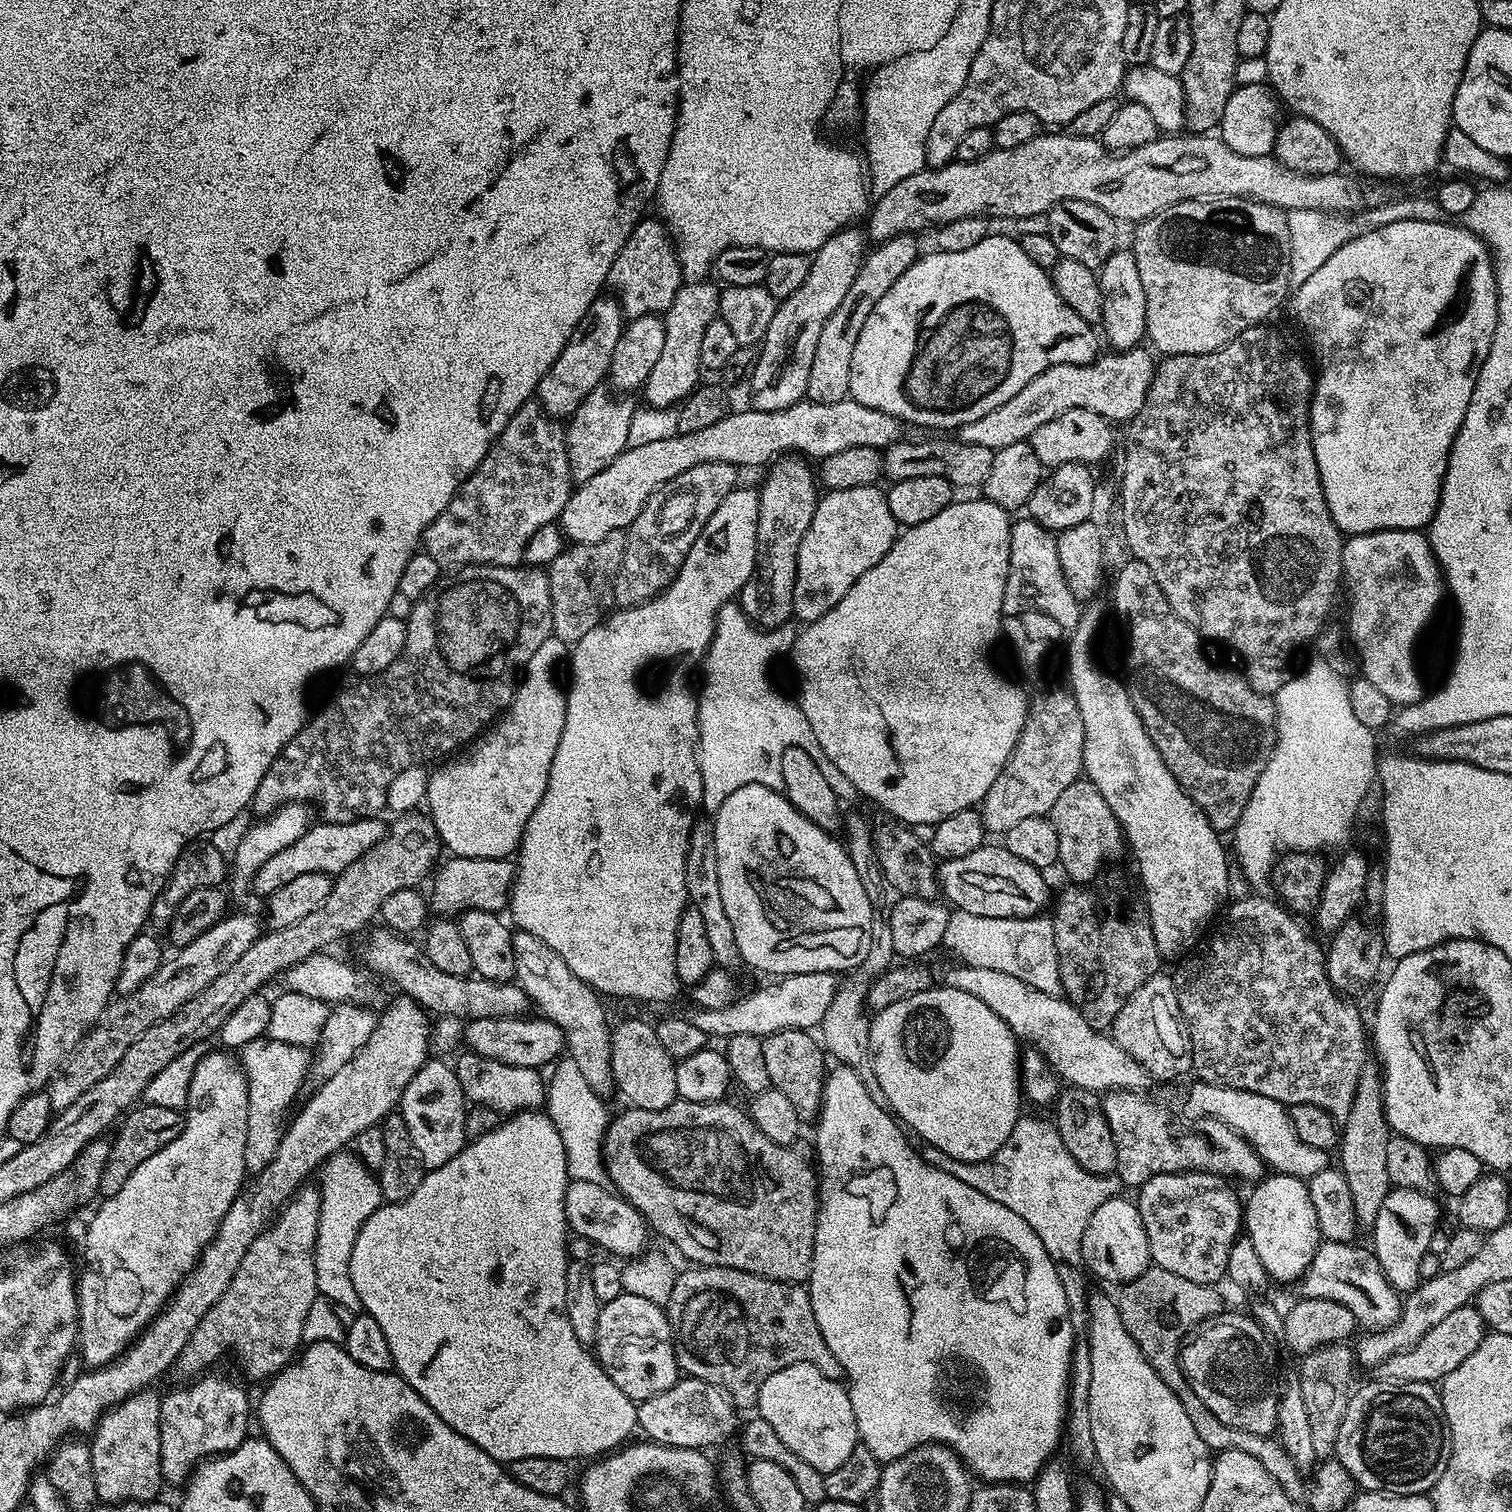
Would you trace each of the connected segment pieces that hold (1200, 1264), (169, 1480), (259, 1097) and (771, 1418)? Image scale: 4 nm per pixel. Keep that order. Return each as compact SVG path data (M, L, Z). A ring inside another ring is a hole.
M1171 1172L1170 1174L1158 1174L1150 1178L1144 1184L1139 1185L1137 1196L1134 1196L1134 1203L1137 1210L1142 1214L1142 1226L1146 1226L1146 1242L1150 1246L1152 1255L1151 1263L1162 1270L1170 1270L1170 1274L1178 1274L1178 1278L1190 1278L1190 1282L1199 1284L1219 1285L1228 1274L1228 1259L1230 1258L1230 1248L1234 1242L1242 1235L1242 1225L1244 1222L1244 1209L1242 1207L1242 1196L1239 1196L1231 1188L1229 1181L1222 1176L1215 1176L1209 1172Z
M201 1375L160 1401L160 1475L165 1485L183 1485L205 1460L233 1452L248 1436L247 1394L234 1381L212 1375Z
M261 1038L250 1042L245 1048L239 1049L238 1059L244 1070L244 1076L248 1080L248 1133L246 1134L246 1166L248 1172L255 1174L261 1172L274 1158L274 1154L280 1145L280 1137L286 1127L284 1111L288 1104L297 1103L296 1095L304 1084L304 1075L310 1072L310 1052L307 1047L290 1045L286 1042L276 1041L271 1038Z
M813 1364L786 1366L770 1374L770 1378L762 1382L755 1411L759 1419L774 1426L780 1441L794 1450L802 1462L810 1462L814 1470L825 1474L838 1470L838 1466L850 1458L860 1438L847 1387L840 1380L826 1378Z

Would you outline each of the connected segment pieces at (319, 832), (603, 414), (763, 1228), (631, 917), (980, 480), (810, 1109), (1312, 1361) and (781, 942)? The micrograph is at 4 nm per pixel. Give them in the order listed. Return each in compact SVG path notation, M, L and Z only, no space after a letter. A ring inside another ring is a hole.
M373 818L345 824L313 823L308 832L302 838L298 838L298 842L290 842L290 846L286 846L286 850L278 850L278 854L274 854L274 858L262 862L258 874L252 879L251 891L257 892L261 898L267 898L278 890L282 890L282 886L286 886L286 882L291 882L293 878L299 878L302 874L321 872L335 877L344 872L346 866L358 862L382 839L386 831L386 824L383 824L382 821L383 819Z
M598 387L584 399L582 406L578 406L578 410L567 421L564 434L566 438L566 454L570 462L573 481L577 485L585 484L590 478L594 478L594 474L602 474L602 470L606 470L606 466L610 466L610 462L614 462L614 458L618 458L618 454L622 454L625 448L628 447L630 418L637 410L637 405L635 403L631 404L628 400L631 399L617 394L607 387Z
M677 1098L673 1104L662 1110L642 1110L631 1106L625 1107L621 1116L613 1115L604 1134L604 1169L608 1172L611 1187L623 1196L629 1204L636 1207L637 1213L643 1216L664 1240L680 1247L682 1255L696 1266L709 1268L733 1268L761 1276L767 1280L777 1280L787 1284L804 1284L812 1272L814 1258L814 1234L816 1233L816 1214L818 1211L818 1172L813 1161L796 1146L788 1147L771 1141L752 1121L749 1113L742 1107L735 1108L729 1102L707 1104L706 1102L686 1102Z
M738 486L726 498L722 498L722 506L710 514L710 522L698 534L698 542L690 546L690 554L686 554L686 562L678 570L678 574L670 582L666 591L659 592L653 600L644 604L634 604L630 608L620 608L600 621L594 630L589 630L570 652L572 664L572 681L567 681L566 691L566 726L562 726L562 742L558 742L558 750L554 753L554 762L550 762L550 778L546 782L546 794L542 794L542 802L538 802L538 810L530 814L530 822L526 822L526 830L520 839L518 857L515 861L516 880L512 883L510 897L511 923L519 931L529 932L534 938L540 938L558 954L562 954L562 962L574 970L582 982L586 982L597 993L608 996L622 996L626 1000L672 1000L676 996L678 981L676 979L676 935L678 922L682 918L688 904L686 894L686 854L690 842L690 830L698 819L698 809L703 805L702 774L696 750L700 743L700 727L696 706L697 697L690 689L684 688L680 679L688 672L688 664L701 659L707 652L716 616L723 604L735 601L740 595L742 586L750 578L756 565L756 535L758 534L758 502L759 491L755 487Z
M905 438L883 449L884 476L889 481L906 478L946 478L953 489L976 488L984 483L990 466L994 466L995 451L986 446L963 444L959 438L952 440L911 440Z
M791 1028L778 1030L762 1039L762 1055L766 1062L766 1071L770 1073L770 1085L787 1097L801 1122L815 1121L824 1101L826 1052L821 1041L817 1037L815 1040L812 1035L811 1031L803 1028Z
M1347 1343L1327 1344L1303 1357L1299 1363L1298 1379L1302 1386L1302 1398L1306 1398L1306 1414L1310 1417L1314 1454L1317 1458L1328 1458L1335 1453L1338 1426L1342 1426L1348 1398L1354 1391L1354 1383L1352 1384L1354 1352Z
M761 784L742 786L742 790L734 790L726 802L714 813L712 820L714 834L714 850L718 850L718 887L722 889L722 907L726 910L726 918L734 922L734 939L738 941L740 959L745 965L757 968L760 972L769 972L769 977L779 978L806 974L807 972L843 972L851 973L863 965L866 954L870 950L870 930L872 929L872 907L870 898L862 886L862 878L858 878L858 870L850 858L847 847L835 839L833 833L822 830L810 818L802 815L784 795L776 788L767 788Z

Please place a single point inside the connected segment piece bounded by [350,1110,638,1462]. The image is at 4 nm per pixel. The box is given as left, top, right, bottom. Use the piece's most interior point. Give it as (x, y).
(467, 1277)

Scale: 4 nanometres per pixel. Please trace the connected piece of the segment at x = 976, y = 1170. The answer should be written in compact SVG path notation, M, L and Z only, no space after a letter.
M1028 1114L1017 1118L1014 1130L1010 1130L1010 1138L1006 1138L1006 1142L1002 1142L999 1150L988 1160L967 1164L950 1158L950 1154L942 1154L942 1150L929 1144L923 1145L922 1156L934 1167L946 1170L946 1174L962 1178L966 1186L982 1190L986 1198L994 1198L994 1202L1002 1202L1002 1206L1014 1210L1014 1214L1023 1218L1026 1226L1042 1238L1046 1254L1061 1265L1081 1263L1078 1245L1094 1210L1122 1192L1119 1176L1100 1176L1096 1172L1082 1170L1082 1166L1074 1162L1070 1150L1066 1150L1055 1123L1048 1121L1047 1124Z

